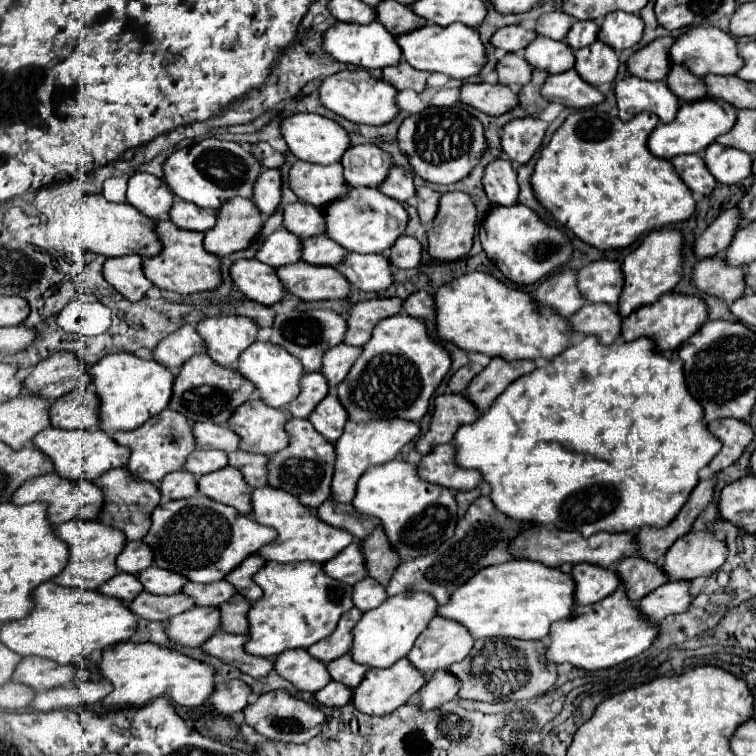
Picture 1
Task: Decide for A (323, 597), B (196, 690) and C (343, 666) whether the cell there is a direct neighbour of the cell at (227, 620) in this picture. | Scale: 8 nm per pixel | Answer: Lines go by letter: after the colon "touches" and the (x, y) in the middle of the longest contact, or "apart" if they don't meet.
A: touches (247, 619)
B: apart
C: apart

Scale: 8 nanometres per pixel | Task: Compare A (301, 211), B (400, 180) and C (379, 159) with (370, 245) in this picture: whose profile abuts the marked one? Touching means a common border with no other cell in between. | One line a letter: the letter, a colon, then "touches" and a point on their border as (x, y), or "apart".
A: touches (324, 221)
B: touches (391, 197)
C: touches (365, 186)

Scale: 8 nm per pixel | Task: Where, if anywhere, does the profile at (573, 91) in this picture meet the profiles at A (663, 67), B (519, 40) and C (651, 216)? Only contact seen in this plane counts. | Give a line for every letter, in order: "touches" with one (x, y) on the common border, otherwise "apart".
A: apart
B: apart
C: touches (584, 108)

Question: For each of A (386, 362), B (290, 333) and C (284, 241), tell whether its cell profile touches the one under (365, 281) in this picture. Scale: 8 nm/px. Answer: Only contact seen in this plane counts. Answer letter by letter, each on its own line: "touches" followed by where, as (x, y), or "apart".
A: apart
B: apart
C: apart

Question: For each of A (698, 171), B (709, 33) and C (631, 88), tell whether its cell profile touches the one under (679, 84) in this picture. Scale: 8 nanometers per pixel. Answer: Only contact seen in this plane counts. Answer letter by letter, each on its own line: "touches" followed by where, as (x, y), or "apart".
A: apart
B: touches (689, 69)
C: touches (672, 91)

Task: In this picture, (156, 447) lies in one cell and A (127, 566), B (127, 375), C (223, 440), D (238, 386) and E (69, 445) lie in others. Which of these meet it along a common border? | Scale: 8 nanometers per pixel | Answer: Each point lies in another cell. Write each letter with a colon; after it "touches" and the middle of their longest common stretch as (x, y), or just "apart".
A: apart
B: touches (141, 425)
C: touches (192, 435)
D: touches (180, 413)
E: touches (123, 446)

